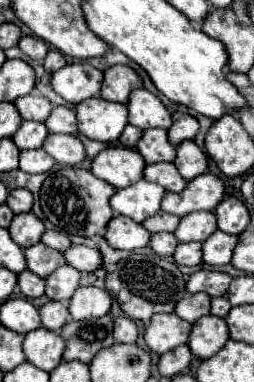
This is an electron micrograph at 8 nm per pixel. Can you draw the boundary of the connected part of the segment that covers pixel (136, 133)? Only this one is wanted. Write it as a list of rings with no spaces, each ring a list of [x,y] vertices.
[[[128,124],[128,126],[124,128],[122,136],[120,136],[120,142],[122,142],[124,146],[128,146],[128,148],[134,148],[136,142],[140,140],[140,136],[142,136],[142,130],[136,128],[136,126],[130,126],[130,124]]]

